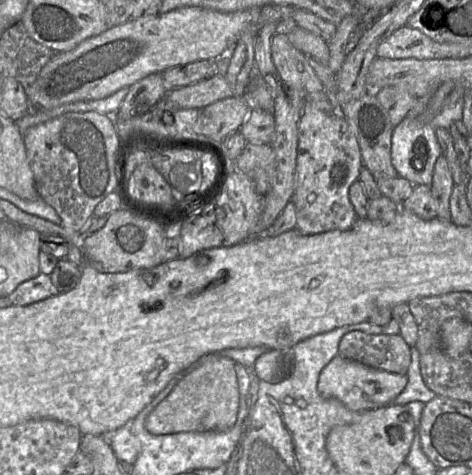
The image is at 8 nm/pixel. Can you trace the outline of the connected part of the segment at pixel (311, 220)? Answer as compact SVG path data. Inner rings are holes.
M309 96L298 124L298 155L295 188L291 201L296 207L295 229L304 234L317 234L330 230L349 230L358 216L349 199L349 188L358 180L362 164L361 150L356 136L346 119L322 110Z

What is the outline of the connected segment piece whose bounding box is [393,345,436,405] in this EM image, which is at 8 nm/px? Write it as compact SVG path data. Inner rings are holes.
M416 345L411 347L411 362L406 375L408 378L407 385L393 401L394 404L407 405L413 401L427 403L436 396L423 381L420 371L420 354Z

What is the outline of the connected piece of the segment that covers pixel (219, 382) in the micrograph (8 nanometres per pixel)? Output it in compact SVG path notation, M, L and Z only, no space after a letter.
M207 354L184 370L186 375L148 415L146 429L154 435L180 432L223 432L233 427L239 409L236 363L219 354Z

